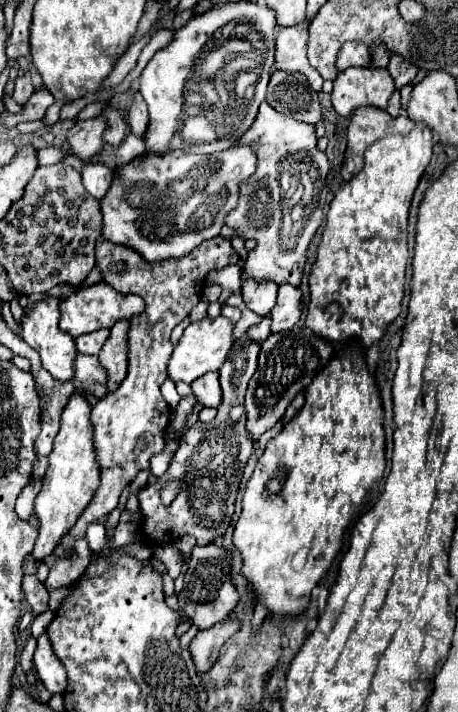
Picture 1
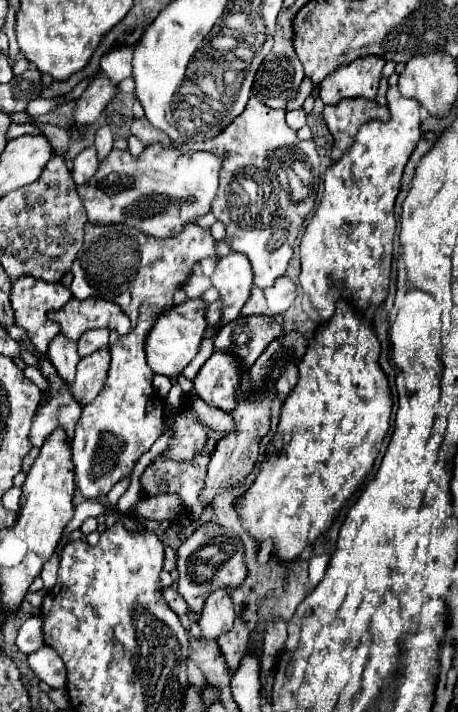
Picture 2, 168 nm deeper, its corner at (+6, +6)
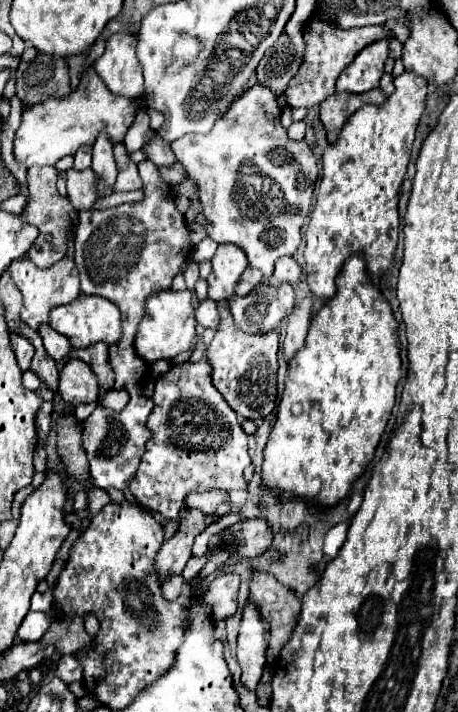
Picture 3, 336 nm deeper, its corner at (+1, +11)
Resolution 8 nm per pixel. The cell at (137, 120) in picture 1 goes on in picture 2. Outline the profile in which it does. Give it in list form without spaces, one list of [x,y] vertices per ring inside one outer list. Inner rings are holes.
[[[146,117],[134,119],[134,123],[132,123],[132,135],[138,137],[146,147],[152,145],[152,143],[160,143],[160,145],[166,147],[166,149],[172,147],[172,141],[170,141],[162,131],[154,129],[154,127],[146,121]]]

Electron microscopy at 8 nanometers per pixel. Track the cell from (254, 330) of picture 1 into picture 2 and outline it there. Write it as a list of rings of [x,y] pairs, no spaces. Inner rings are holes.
[[[254,287],[250,291],[250,297],[246,301],[246,307],[242,307],[242,315],[254,315],[254,313],[268,313],[268,307],[266,307],[266,301],[264,301],[264,293],[262,289]]]

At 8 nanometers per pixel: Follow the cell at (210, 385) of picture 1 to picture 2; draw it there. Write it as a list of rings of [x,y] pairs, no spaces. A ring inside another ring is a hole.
[[[214,351],[194,377],[194,389],[208,405],[230,413],[244,375],[246,369],[242,369],[240,361],[232,353]]]

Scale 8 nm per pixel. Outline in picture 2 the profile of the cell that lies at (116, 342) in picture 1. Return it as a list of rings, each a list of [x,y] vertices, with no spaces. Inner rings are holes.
[[[100,349],[90,357],[84,357],[76,365],[76,379],[70,385],[72,397],[80,405],[90,405],[90,401],[96,399],[96,395],[102,391],[106,383],[106,373],[110,365],[110,353],[108,349]]]

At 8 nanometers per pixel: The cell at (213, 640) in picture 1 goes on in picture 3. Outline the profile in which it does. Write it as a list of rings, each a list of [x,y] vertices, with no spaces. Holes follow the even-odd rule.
[[[223,574],[215,578],[205,594],[205,604],[211,606],[211,620],[225,620],[237,612],[239,574]]]

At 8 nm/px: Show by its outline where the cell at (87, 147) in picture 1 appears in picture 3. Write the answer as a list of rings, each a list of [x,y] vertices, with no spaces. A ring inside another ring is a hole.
[[[113,34],[107,40],[105,54],[95,60],[93,70],[105,82],[105,86],[123,98],[141,98],[143,88],[143,74],[141,64],[135,56],[137,38],[131,34]]]

